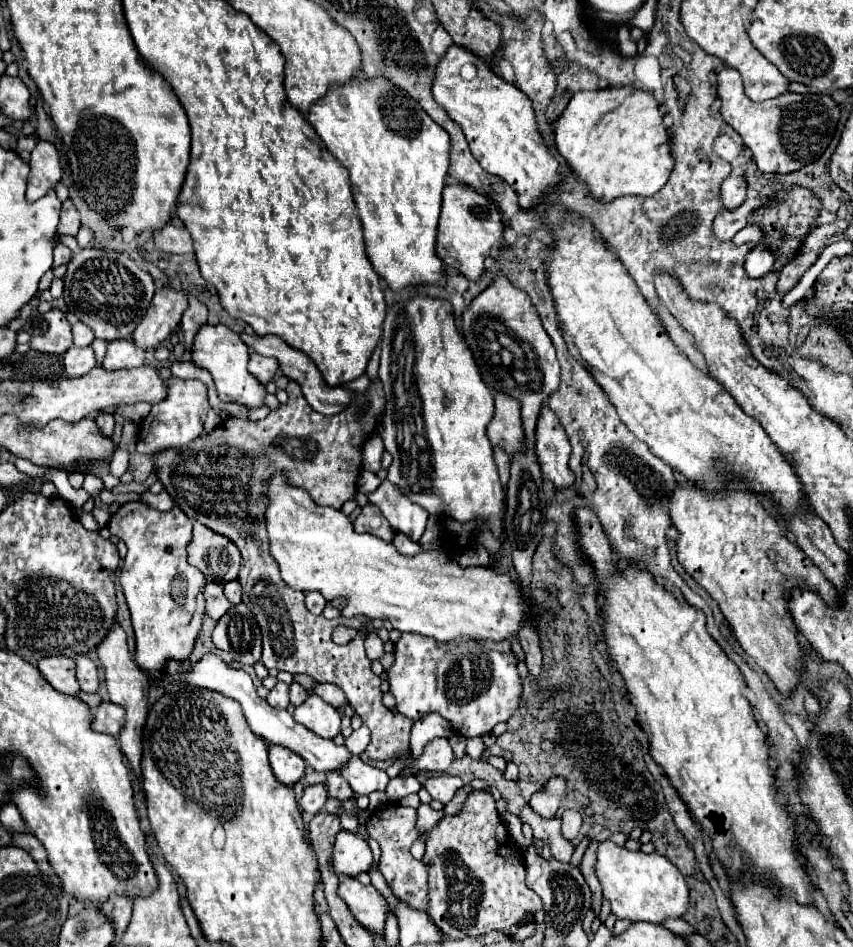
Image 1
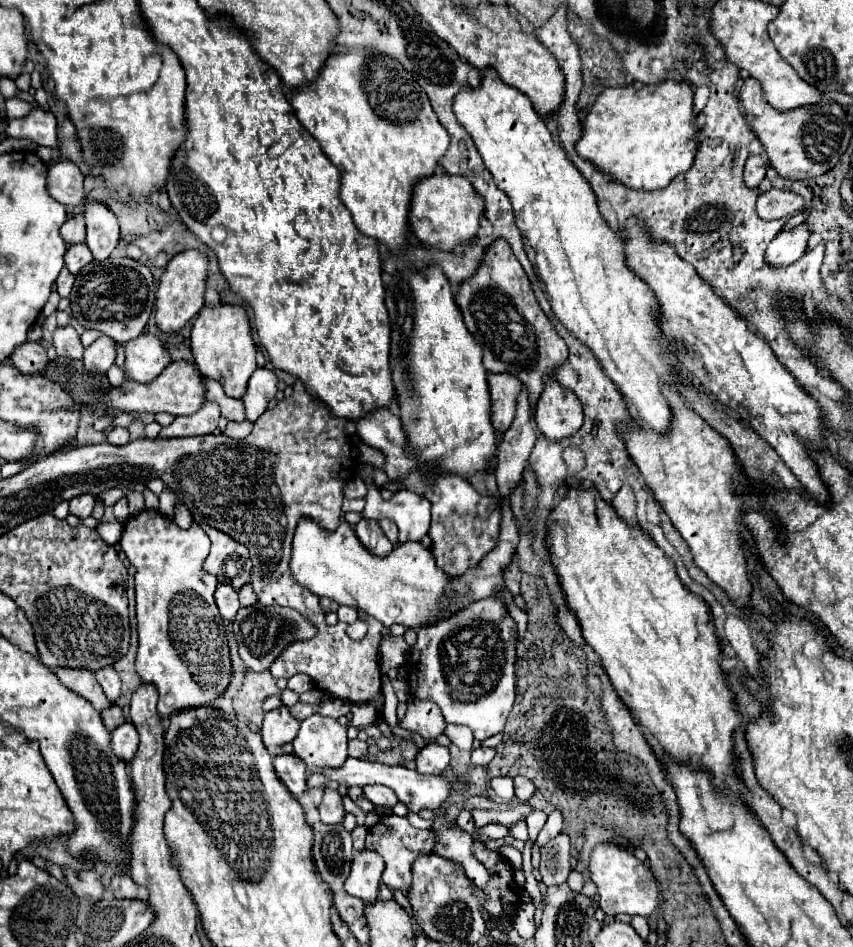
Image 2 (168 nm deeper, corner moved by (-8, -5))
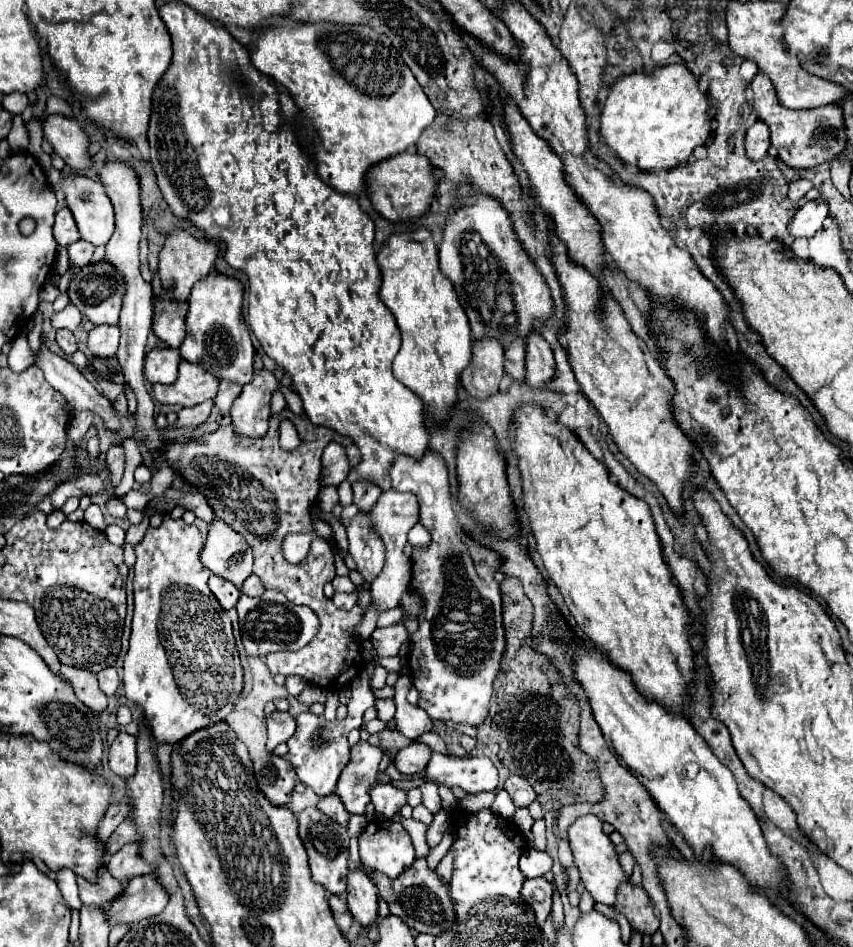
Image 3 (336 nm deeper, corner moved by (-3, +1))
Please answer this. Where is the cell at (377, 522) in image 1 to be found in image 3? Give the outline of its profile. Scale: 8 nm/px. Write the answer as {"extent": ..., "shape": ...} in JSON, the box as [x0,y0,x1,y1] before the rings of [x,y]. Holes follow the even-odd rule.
{"extent":[347,514,385,582],"shape":[[[357,514],[347,526],[349,552],[357,562],[357,572],[373,582],[385,562],[385,546],[371,526],[367,514]]]}

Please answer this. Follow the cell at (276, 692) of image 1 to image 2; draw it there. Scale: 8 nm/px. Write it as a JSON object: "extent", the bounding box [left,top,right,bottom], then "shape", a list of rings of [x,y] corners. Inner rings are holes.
{"extent":[260,706,300,746],"shape":[[[280,706],[266,712],[260,734],[266,746],[282,746],[296,738],[298,728],[300,728],[300,722],[290,714],[288,706]]]}

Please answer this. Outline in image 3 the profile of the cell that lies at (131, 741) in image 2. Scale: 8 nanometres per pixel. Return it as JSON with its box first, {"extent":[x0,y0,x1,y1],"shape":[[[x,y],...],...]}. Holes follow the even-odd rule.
{"extent":[109,732,137,780],"shape":[[[121,732],[109,748],[109,768],[117,776],[127,780],[131,774],[135,774],[135,766],[137,766],[135,738],[127,732]]]}

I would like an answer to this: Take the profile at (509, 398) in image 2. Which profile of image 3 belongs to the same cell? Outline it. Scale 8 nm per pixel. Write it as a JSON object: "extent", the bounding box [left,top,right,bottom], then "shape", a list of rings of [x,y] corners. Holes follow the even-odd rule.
{"extent":[461,338,503,400],"shape":[[[487,338],[487,342],[473,340],[471,362],[461,374],[463,388],[479,400],[487,398],[491,394],[497,394],[503,372],[501,342],[495,342],[495,338]]]}

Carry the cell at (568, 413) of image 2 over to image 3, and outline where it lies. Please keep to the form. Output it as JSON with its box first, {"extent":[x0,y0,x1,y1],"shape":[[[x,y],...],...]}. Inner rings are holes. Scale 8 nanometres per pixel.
{"extent":[525,330,555,386],"shape":[[[531,330],[527,336],[527,350],[525,350],[525,370],[527,382],[531,386],[547,386],[555,374],[555,360],[547,340]]]}

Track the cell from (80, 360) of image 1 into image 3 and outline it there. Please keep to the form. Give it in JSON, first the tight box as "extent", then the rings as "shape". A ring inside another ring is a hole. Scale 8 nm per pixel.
{"extent":[89,326,119,358],"shape":[[[95,326],[89,332],[89,350],[97,356],[97,358],[109,358],[117,354],[117,346],[119,346],[119,326]]]}

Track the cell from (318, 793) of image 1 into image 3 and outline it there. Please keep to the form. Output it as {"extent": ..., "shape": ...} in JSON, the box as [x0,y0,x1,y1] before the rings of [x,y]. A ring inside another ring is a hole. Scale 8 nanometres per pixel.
{"extent":[317,794,349,828],"shape":[[[329,794],[327,798],[321,798],[319,804],[317,804],[317,808],[323,814],[327,814],[331,820],[335,820],[339,826],[345,826],[347,828],[349,814],[347,814],[347,810],[343,810],[343,802],[339,802],[339,798],[335,794]]]}

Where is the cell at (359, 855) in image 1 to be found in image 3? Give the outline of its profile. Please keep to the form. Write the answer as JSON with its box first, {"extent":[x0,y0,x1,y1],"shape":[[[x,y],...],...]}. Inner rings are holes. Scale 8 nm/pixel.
{"extent":[347,868,377,928],"shape":[[[353,868],[347,876],[347,904],[363,928],[377,920],[377,886],[361,868]]]}

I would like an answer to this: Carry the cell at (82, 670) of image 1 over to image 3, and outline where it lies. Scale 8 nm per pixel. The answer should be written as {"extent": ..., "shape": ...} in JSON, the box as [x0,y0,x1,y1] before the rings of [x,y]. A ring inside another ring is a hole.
{"extent":[97,668,119,696],"shape":[[[105,668],[97,674],[99,678],[99,686],[101,690],[107,694],[107,696],[113,696],[119,688],[119,676],[117,676],[117,670],[115,668]]]}

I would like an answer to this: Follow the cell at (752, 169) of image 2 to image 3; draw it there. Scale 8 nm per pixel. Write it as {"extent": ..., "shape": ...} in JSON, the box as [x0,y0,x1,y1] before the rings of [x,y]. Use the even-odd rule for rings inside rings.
{"extent":[745,118,769,160],"shape":[[[757,118],[757,122],[747,130],[747,136],[745,136],[745,150],[747,150],[747,156],[751,160],[757,160],[757,158],[763,158],[767,152],[769,152],[769,128],[763,120]]]}

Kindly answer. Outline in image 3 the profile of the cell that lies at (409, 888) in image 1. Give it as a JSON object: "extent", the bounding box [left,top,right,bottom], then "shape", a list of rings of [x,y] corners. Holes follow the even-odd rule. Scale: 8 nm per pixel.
{"extent":[359,818,415,878],"shape":[[[375,818],[359,836],[359,854],[365,866],[371,866],[389,878],[399,876],[415,862],[411,836],[401,822]]]}

